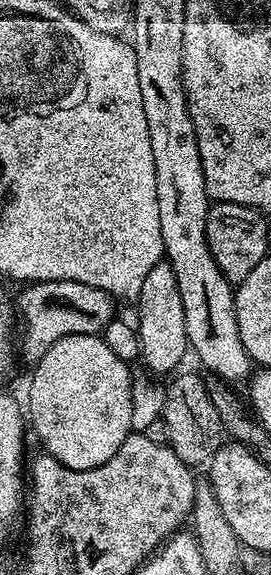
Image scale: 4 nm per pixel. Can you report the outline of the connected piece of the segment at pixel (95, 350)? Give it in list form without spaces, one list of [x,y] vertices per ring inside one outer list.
[[[77,333],[61,337],[47,346],[43,353],[30,379],[28,405],[26,401],[29,424],[31,421],[35,433],[46,447],[45,452],[66,469],[91,470],[103,466],[116,455],[120,444],[133,430],[134,377],[130,375],[129,362],[120,359],[108,347],[105,338],[97,334]]]

